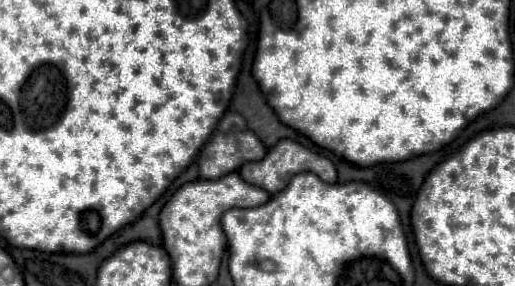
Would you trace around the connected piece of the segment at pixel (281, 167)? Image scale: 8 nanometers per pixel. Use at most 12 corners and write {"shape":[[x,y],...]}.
{"shape":[[278,143],[240,167],[246,183],[278,193],[302,171],[336,181],[330,159],[304,145]]}

